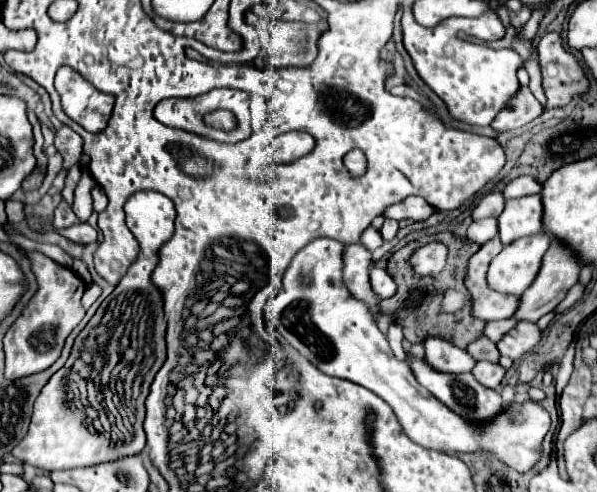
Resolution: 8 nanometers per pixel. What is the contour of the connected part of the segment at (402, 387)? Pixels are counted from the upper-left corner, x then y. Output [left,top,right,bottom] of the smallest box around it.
[265,238,549,472]

